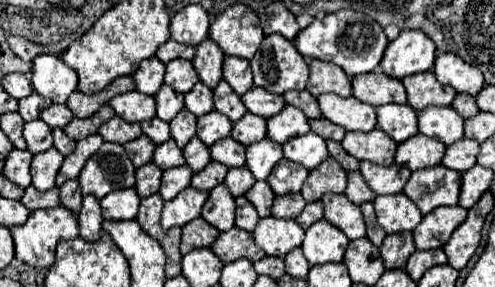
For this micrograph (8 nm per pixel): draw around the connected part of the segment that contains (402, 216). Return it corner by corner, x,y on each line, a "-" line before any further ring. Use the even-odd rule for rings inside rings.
404,193
396,195
378,195
374,199
374,209
378,223
386,233
400,233
400,231
414,231
420,223
422,213

